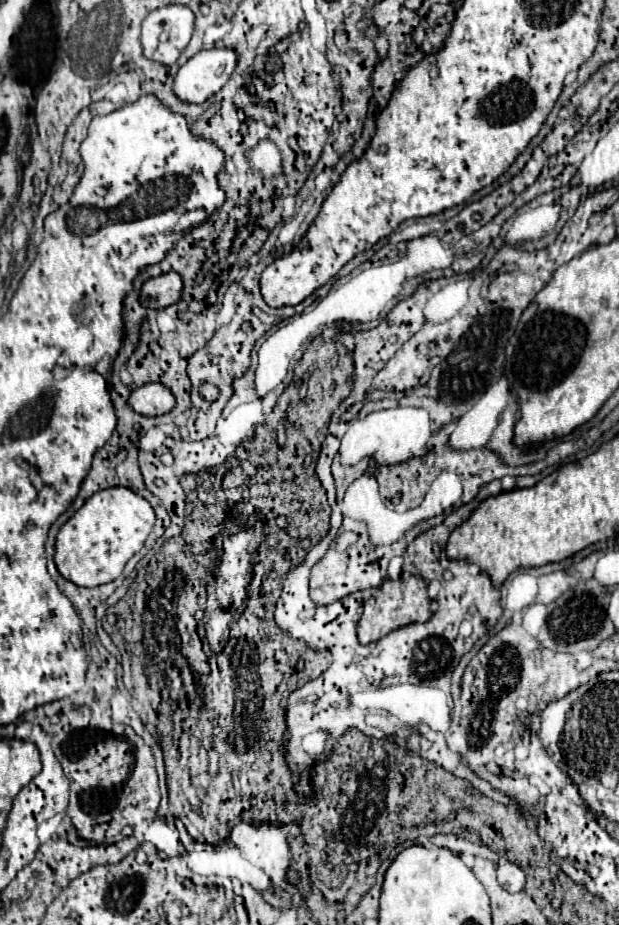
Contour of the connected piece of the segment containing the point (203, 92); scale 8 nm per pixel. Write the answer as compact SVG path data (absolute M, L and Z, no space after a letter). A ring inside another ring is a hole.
M201 50L189 58L177 72L173 92L181 102L203 104L217 94L229 80L237 62L233 50Z

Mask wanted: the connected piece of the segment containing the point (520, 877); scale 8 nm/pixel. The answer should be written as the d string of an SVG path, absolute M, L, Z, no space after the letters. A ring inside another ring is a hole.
M505 862L497 868L497 882L507 890L507 892L519 892L525 888L525 872L515 864L515 862Z

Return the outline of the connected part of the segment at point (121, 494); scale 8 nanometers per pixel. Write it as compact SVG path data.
M115 486L93 494L59 530L55 542L55 564L61 576L77 586L95 588L121 576L127 560L137 554L155 524L151 504L139 494Z

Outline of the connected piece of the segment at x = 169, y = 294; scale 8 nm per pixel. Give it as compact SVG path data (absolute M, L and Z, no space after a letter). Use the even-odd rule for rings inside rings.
M175 272L161 274L157 278L149 278L139 292L139 300L145 308L165 308L171 306L179 300L179 290L181 290L181 278Z

